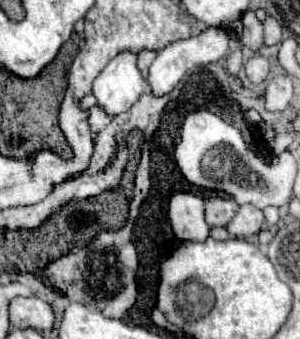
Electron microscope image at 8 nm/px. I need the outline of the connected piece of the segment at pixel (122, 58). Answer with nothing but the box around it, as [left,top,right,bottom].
[94,52,148,114]

